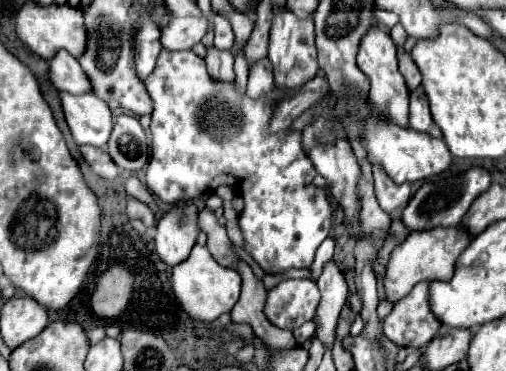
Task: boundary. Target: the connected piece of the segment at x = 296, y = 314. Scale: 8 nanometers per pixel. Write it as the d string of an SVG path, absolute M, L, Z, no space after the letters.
M283 280L267 292L265 316L283 330L295 330L315 318L319 290L313 280Z

